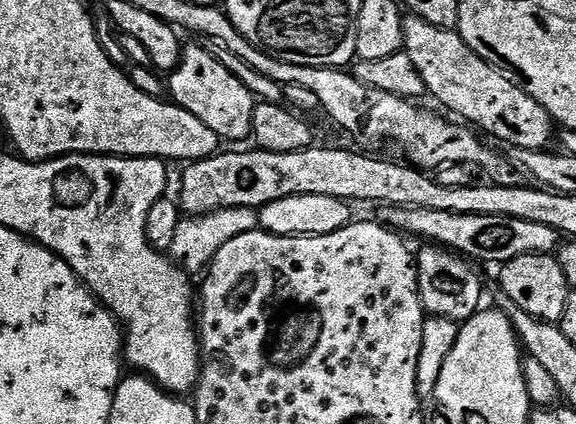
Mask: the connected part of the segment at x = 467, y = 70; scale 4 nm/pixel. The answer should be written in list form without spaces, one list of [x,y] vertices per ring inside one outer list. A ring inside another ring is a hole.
[[[404,16],[403,49],[413,59],[421,79],[425,79],[427,93],[435,96],[444,110],[452,109],[456,118],[478,127],[488,138],[504,141],[504,146],[512,149],[546,150],[550,146],[547,144],[551,141],[553,122],[545,107],[483,61],[456,30],[433,27],[419,17]]]

